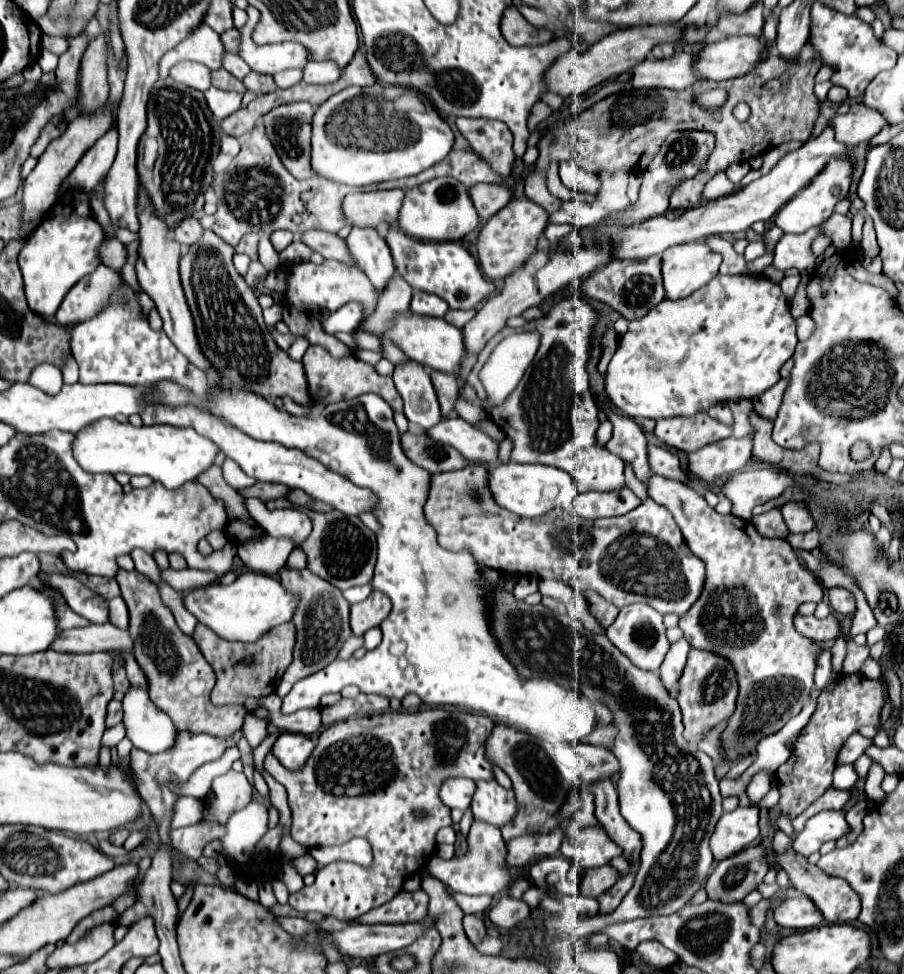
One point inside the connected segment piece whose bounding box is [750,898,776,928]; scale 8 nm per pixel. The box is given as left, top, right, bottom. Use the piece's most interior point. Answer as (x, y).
(759, 913)

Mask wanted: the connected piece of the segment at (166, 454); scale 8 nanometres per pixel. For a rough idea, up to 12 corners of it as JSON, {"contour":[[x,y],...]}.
{"contour":[[112,418],[80,430],[86,472],[196,480],[220,450],[192,428]]}

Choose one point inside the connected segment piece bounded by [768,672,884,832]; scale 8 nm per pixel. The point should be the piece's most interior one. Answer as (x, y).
(856, 701)

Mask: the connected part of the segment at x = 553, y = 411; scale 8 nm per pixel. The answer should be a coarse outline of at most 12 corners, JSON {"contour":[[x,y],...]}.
{"contour":[[575,295],[524,330],[538,354],[490,418],[514,462],[578,492],[626,486],[596,446],[586,372],[596,312]]}

